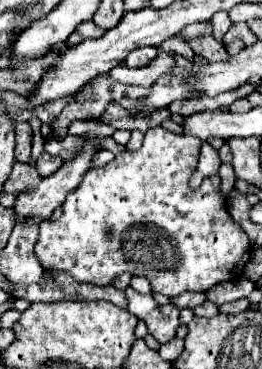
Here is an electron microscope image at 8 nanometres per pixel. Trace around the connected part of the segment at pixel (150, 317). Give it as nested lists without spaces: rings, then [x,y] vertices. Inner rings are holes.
[[[127,288],[127,310],[135,314],[139,320],[143,320],[149,328],[149,334],[165,344],[175,338],[177,328],[179,328],[179,308],[169,304],[169,306],[159,306],[151,294],[139,294],[133,288]]]

